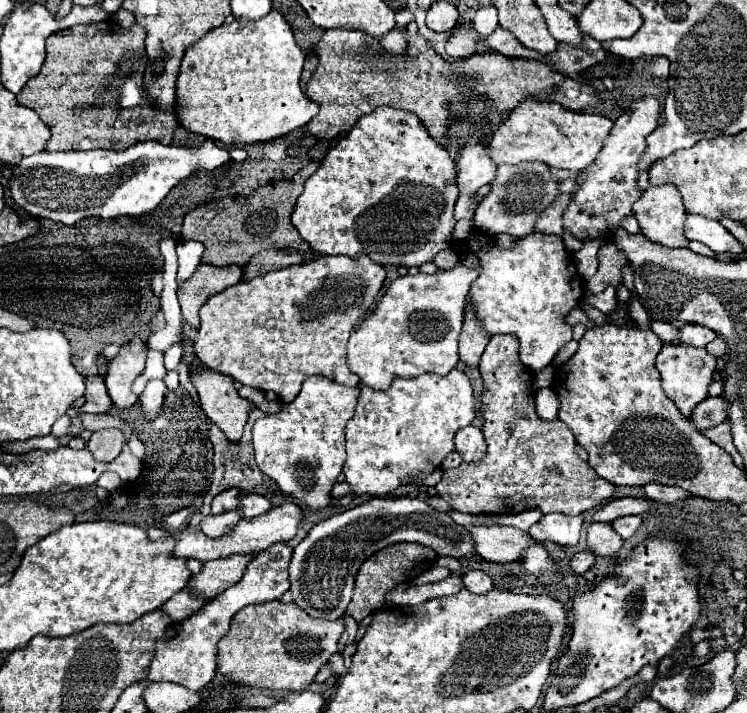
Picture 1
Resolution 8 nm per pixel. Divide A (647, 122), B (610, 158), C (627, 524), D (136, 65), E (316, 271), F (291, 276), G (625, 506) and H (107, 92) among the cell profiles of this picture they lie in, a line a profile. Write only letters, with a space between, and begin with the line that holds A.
A B
C
D H
E F
G

